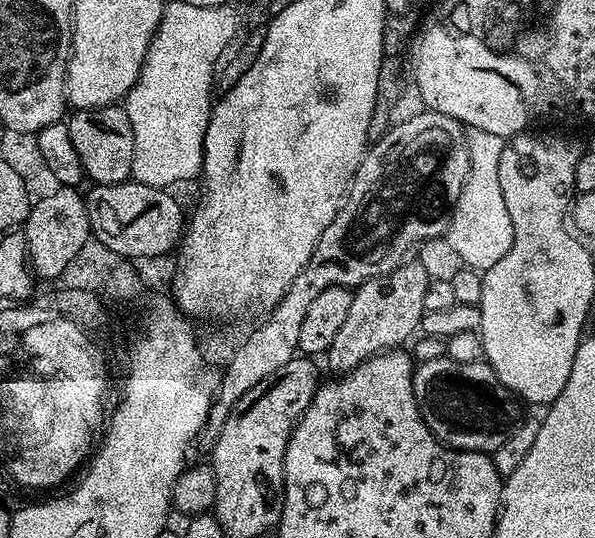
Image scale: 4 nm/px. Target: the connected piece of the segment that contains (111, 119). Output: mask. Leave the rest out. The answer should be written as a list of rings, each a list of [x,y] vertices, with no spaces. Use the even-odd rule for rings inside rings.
[[[123,105],[99,106],[93,110],[76,110],[73,118],[67,119],[70,140],[78,151],[78,160],[82,160],[85,175],[96,184],[114,185],[127,182],[132,178],[134,164],[134,128],[130,124],[130,116]]]

